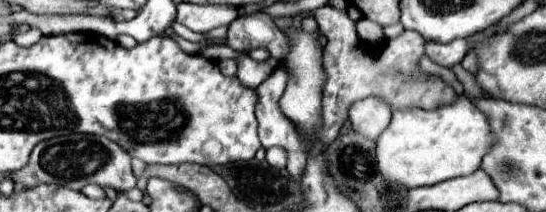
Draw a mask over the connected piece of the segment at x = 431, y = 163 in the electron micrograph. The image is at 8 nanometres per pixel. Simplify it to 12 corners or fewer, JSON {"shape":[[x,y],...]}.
{"shape":[[465,98],[392,112],[377,140],[387,186],[473,174],[493,144]]}

